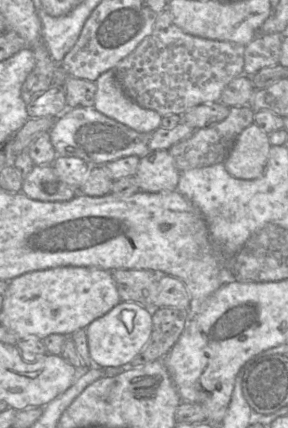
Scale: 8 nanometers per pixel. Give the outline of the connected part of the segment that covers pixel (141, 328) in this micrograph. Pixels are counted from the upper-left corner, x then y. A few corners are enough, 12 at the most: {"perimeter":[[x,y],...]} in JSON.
{"perimeter":[[121,301],[85,328],[93,365],[128,364],[152,309]]}

